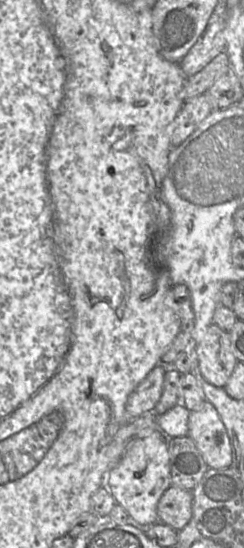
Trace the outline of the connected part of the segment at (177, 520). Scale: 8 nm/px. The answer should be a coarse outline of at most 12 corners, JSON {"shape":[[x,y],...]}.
{"shape":[[170,486],[158,521],[180,531],[192,517],[192,491]]}

